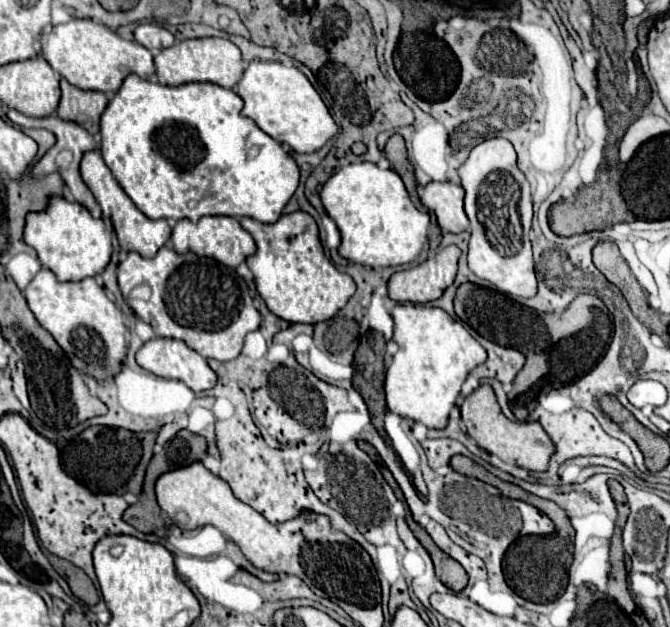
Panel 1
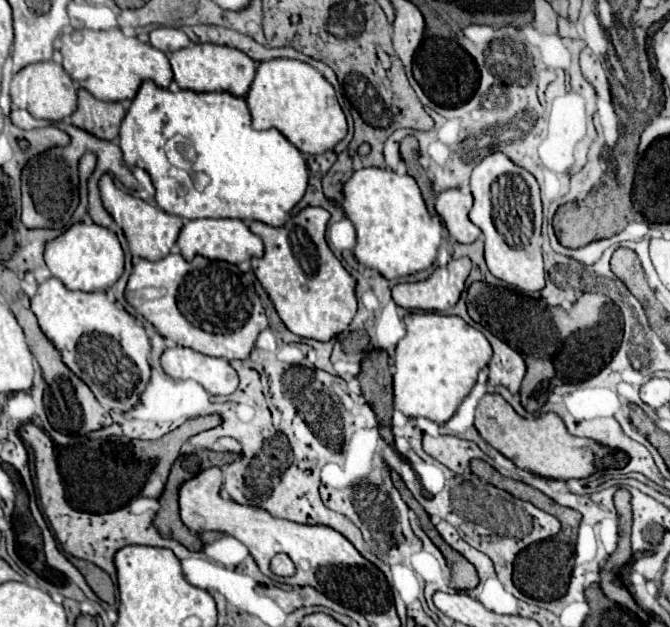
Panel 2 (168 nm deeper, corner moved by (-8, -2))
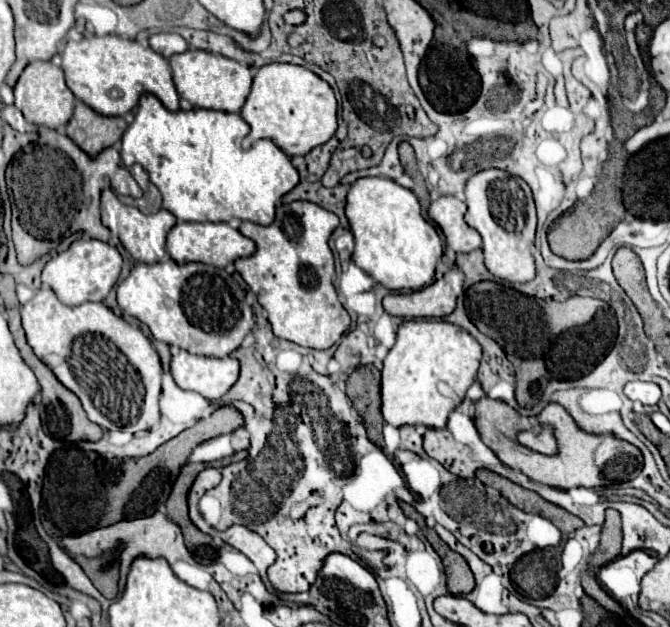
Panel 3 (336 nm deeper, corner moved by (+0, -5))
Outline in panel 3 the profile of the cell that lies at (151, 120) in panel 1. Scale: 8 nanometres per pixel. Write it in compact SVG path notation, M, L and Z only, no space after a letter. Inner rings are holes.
M142 95L136 117L122 137L120 155L126 167L140 163L148 171L150 181L164 197L162 207L182 221L229 223L239 219L270 225L276 203L296 187L300 177L290 157L268 139L256 141L248 151L242 149L240 143L248 133L250 127L238 113L210 109L168 111L154 95ZM176 137L190 139L190 145L200 151L194 165L180 165L164 155L164 145Z

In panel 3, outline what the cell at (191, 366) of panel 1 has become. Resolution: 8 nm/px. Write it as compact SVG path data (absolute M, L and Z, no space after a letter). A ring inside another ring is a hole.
M180 351L170 363L172 377L180 389L196 391L208 401L218 401L236 383L240 363L234 357L204 357Z

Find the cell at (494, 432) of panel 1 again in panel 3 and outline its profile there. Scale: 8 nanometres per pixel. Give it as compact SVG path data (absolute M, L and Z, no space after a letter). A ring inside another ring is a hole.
M482 397L476 401L476 429L482 441L504 461L508 467L524 473L526 477L546 483L558 489L572 489L572 487L606 487L612 483L630 481L636 473L642 471L644 459L638 447L616 439L614 435L592 435L580 431L576 421L568 411L558 403L548 403L546 409L538 417L522 417L504 401L494 401L490 397ZM536 425L554 425L556 439L558 439L558 455L542 455L526 449L516 441L516 433L522 429L532 429Z

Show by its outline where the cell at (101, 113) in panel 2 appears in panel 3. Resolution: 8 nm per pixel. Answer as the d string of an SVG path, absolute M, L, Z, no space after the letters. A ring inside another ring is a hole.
M76 103L74 117L70 119L66 133L82 151L86 151L90 157L96 157L102 149L120 141L126 127L128 123L124 117L102 117L88 105Z

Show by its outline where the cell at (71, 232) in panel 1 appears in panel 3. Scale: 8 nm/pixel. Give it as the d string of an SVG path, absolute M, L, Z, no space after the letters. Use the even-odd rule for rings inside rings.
M80 239L70 249L52 257L44 271L42 283L46 283L64 305L80 305L86 301L104 301L118 281L122 269L122 255L116 247L98 239Z

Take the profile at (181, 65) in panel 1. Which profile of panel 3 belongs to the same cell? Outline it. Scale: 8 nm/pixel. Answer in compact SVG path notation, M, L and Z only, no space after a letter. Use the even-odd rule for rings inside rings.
M188 49L184 53L172 55L170 67L172 67L174 83L176 83L180 97L200 109L238 113L252 87L250 67L246 67L234 59L228 59L224 55L214 55L214 53L200 51L200 49Z

